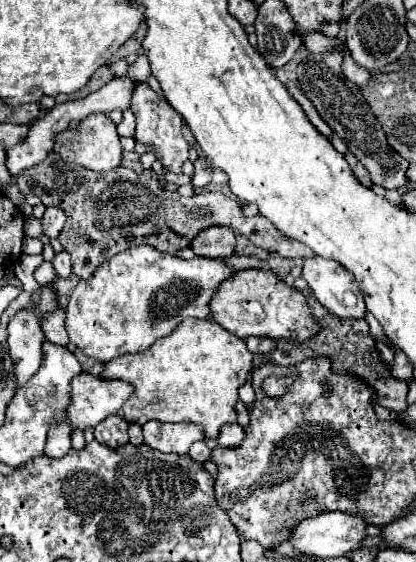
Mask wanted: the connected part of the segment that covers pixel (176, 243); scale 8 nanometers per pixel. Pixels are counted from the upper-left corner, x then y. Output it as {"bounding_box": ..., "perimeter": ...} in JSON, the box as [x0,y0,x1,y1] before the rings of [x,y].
{"bounding_box":[19,152,313,280],"perimeter":[[[51,152],[41,164],[19,174],[19,190],[23,194],[35,194],[45,206],[57,206],[67,214],[67,222],[59,234],[59,240],[71,254],[73,272],[85,280],[91,278],[99,264],[113,258],[117,252],[123,252],[125,248],[147,244],[159,252],[175,254],[177,250],[187,248],[197,232],[213,224],[233,228],[253,244],[269,252],[277,252],[285,258],[313,258],[311,248],[281,234],[273,224],[269,224],[269,220],[265,220],[265,216],[245,218],[239,202],[233,198],[221,192],[183,198],[177,192],[163,190],[159,186],[159,176],[153,170],[135,174],[133,170],[119,166],[113,172],[101,174],[67,164],[61,160],[61,156]]]}

